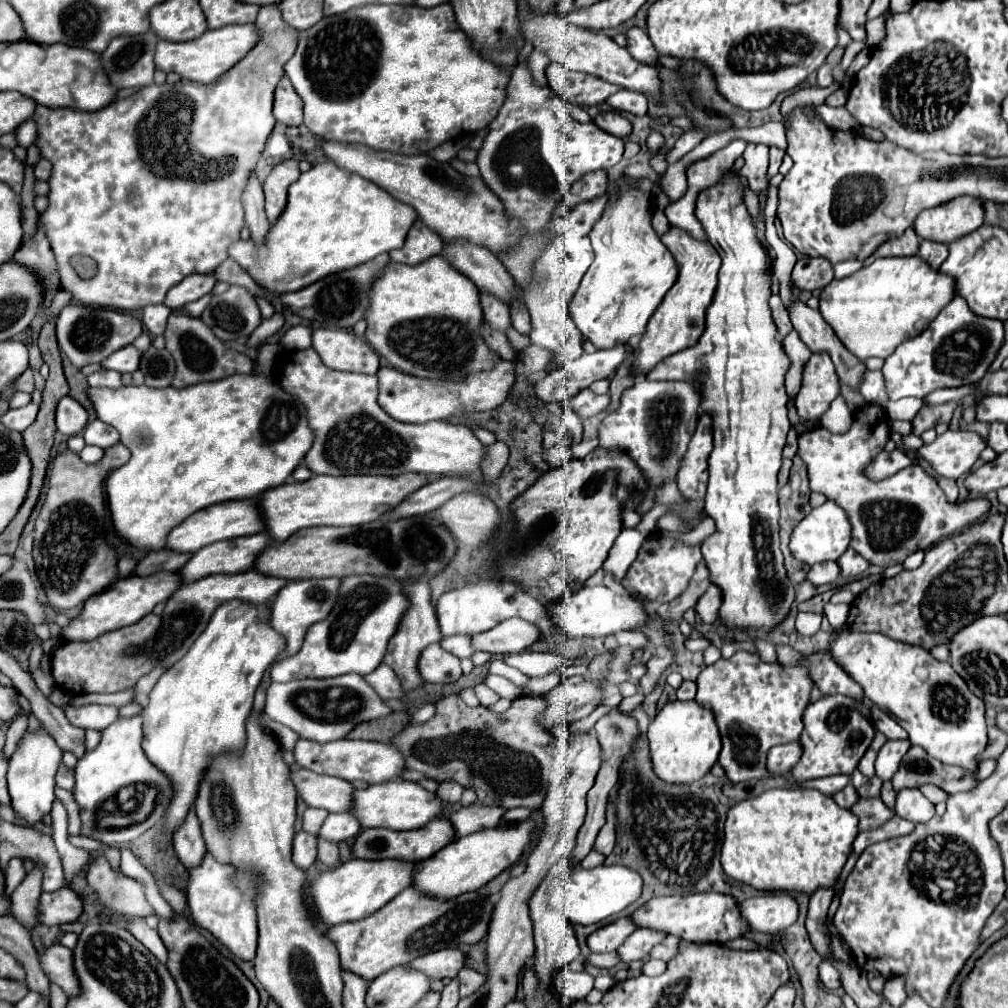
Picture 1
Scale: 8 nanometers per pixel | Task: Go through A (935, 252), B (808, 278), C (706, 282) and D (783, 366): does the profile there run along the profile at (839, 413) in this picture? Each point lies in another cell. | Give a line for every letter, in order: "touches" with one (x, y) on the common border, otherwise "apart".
A: apart
B: apart
C: apart
D: apart

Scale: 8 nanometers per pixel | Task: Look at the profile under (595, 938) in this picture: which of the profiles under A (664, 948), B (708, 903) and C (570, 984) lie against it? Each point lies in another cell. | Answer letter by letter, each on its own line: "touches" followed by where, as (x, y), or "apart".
A: apart
B: touches (633, 922)
C: apart

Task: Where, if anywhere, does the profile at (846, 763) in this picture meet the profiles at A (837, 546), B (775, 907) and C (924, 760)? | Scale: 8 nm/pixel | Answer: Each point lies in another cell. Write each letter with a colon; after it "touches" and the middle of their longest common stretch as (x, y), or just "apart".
A: apart
B: apart
C: apart

